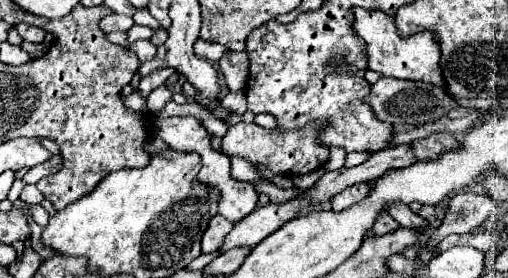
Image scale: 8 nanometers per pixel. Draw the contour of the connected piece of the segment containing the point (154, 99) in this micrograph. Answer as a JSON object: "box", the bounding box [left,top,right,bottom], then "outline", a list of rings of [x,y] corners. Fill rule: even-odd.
{"box":[147,85,172,112],"outline":[[[164,85],[153,90],[147,98],[147,107],[150,112],[161,110],[172,97],[171,91]]]}

